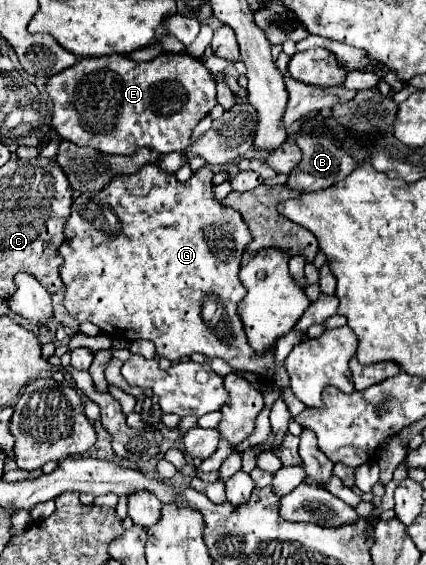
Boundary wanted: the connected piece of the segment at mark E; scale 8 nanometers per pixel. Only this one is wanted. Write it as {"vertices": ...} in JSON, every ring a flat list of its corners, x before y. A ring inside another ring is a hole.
{"vertices":[[164,53,164,55,158,55,154,57,152,61,144,61,144,63,136,63,132,59,126,59,122,55,106,55,106,57,82,57,76,65,72,65,70,69,64,69,56,75,52,75,48,81,46,81,46,93,48,97,52,99,54,103,54,109,52,109,52,125,56,129,56,133,74,143,74,145,80,145,80,147,92,147,100,153,108,153,108,155,132,155,136,153,140,147,150,147,158,153,172,153,172,151,184,151,188,149,190,145,190,133,192,129,198,125,200,119,204,119,212,107,216,105,216,81,214,77,208,73,208,69,204,67,204,63,188,53]]}

